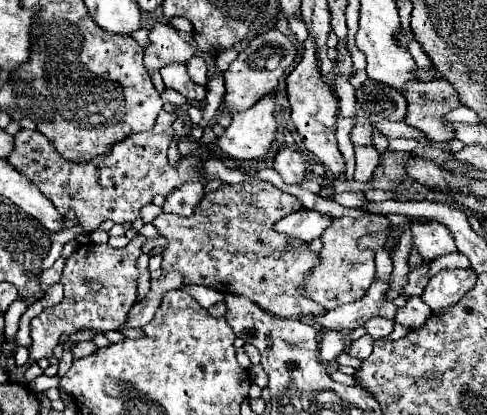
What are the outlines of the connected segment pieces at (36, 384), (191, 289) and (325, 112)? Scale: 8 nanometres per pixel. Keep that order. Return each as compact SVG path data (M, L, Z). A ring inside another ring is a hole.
M40 375L36 377L32 383L28 383L30 389L34 391L46 391L50 387L58 387L58 377L46 377L46 375Z
M187 285L184 286L182 290L192 295L192 297L194 297L202 307L206 307L206 309L222 301L222 293L218 293L218 291L214 291L214 289L206 289L204 286Z
M308 37L304 43L304 57L302 61L294 67L294 71L286 79L286 91L288 91L288 101L292 109L292 121L298 129L298 133L304 139L304 145L308 151L312 151L326 167L326 177L336 179L344 173L344 159L342 153L338 151L338 141L336 141L336 115L338 115L338 97L334 91L322 81L322 73L318 73L318 57L316 57L316 45L314 39Z

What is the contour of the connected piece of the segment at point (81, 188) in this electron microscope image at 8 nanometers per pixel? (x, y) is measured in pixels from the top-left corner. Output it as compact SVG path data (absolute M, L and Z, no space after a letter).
M162 111L156 119L154 129L150 129L146 133L132 133L124 141L118 141L110 149L110 153L98 155L92 161L88 161L86 165L74 165L74 161L66 161L54 149L54 145L50 145L50 141L46 141L46 137L40 137L38 131L20 129L14 135L16 145L10 151L8 161L16 171L20 171L24 177L28 177L42 191L44 197L48 197L56 205L60 215L64 215L68 209L72 209L76 213L78 221L82 223L82 227L86 229L86 233L94 231L106 219L112 219L114 223L132 223L134 219L138 219L138 211L144 205L152 203L152 199L156 195L168 197L178 185L182 185L182 181L197 178L199 167L203 169L206 176L206 184L215 177L227 184L241 183L250 177L259 178L298 197L303 206L308 209L330 214L335 218L345 216L358 218L367 214L366 211L358 208L347 208L339 205L333 200L313 194L300 186L286 184L274 168L255 171L254 174L247 175L239 169L227 168L218 159L208 159L200 163L197 158L190 156L182 157L177 165L172 166L168 163L168 147L172 141L172 123L174 121L176 121L174 113Z

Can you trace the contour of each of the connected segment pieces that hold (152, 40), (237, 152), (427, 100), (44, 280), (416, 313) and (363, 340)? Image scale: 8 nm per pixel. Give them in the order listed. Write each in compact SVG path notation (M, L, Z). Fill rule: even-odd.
M154 19L148 27L148 47L144 49L144 65L148 71L168 63L186 63L194 55L194 47L186 43L174 27Z
M262 97L258 105L242 113L234 113L230 127L216 139L216 147L238 161L256 159L268 153L276 135L274 99Z
M410 81L410 89L404 93L408 101L406 123L426 133L432 143L450 141L454 133L446 127L444 115L460 105L456 89L448 81Z
M60 257L60 259L56 259L56 261L54 261L54 265L52 265L50 269L46 269L46 271L42 271L42 273L38 275L38 285L40 285L40 289L42 289L42 291L50 289L52 285L56 285L56 283L60 281L62 267L64 267L64 259Z
M408 297L406 305L402 309L398 309L398 313L396 313L396 323L416 329L416 327L424 325L430 315L432 315L432 311L424 305L424 301L420 297Z
M364 335L364 337L360 337L360 339L350 343L348 353L354 355L354 357L360 357L360 359L366 359L372 353L372 349L374 349L374 337Z

